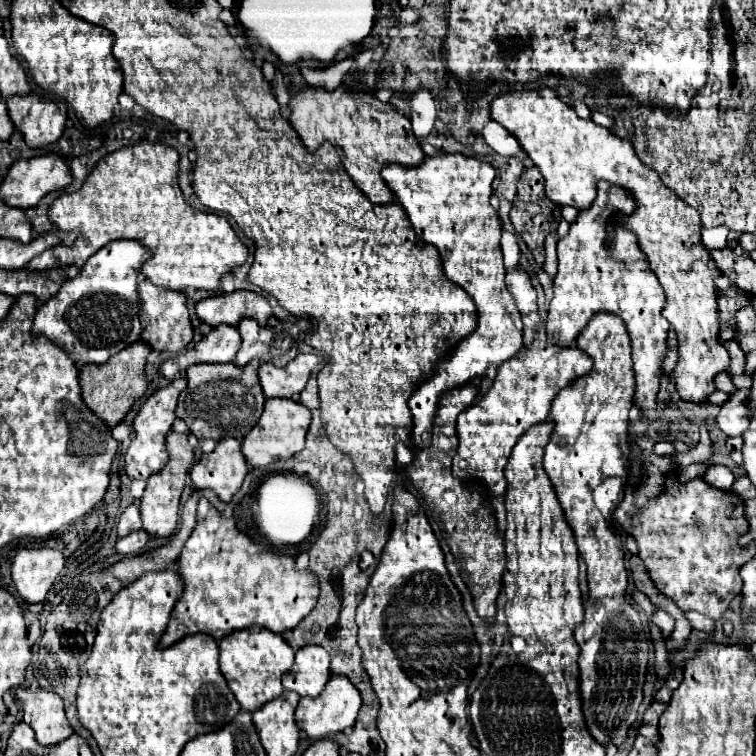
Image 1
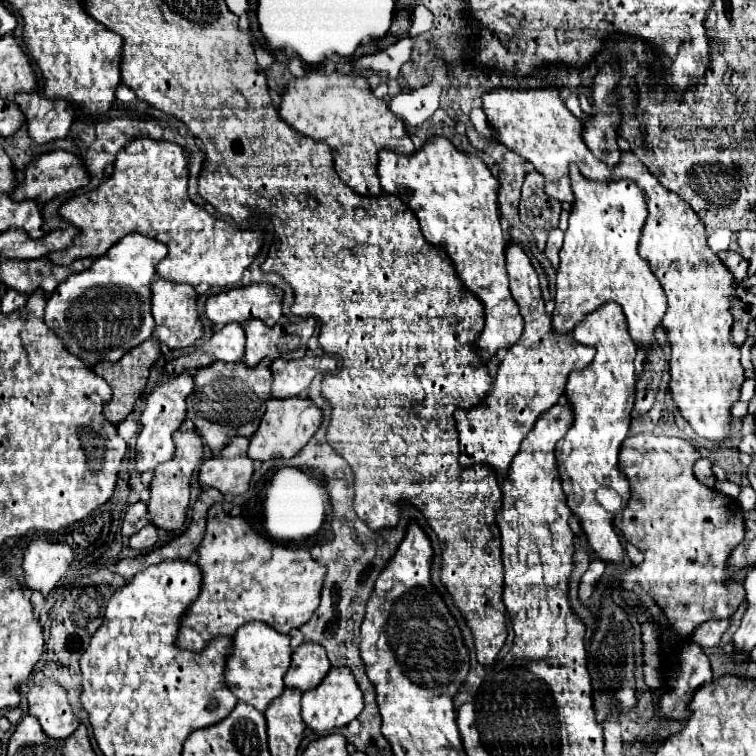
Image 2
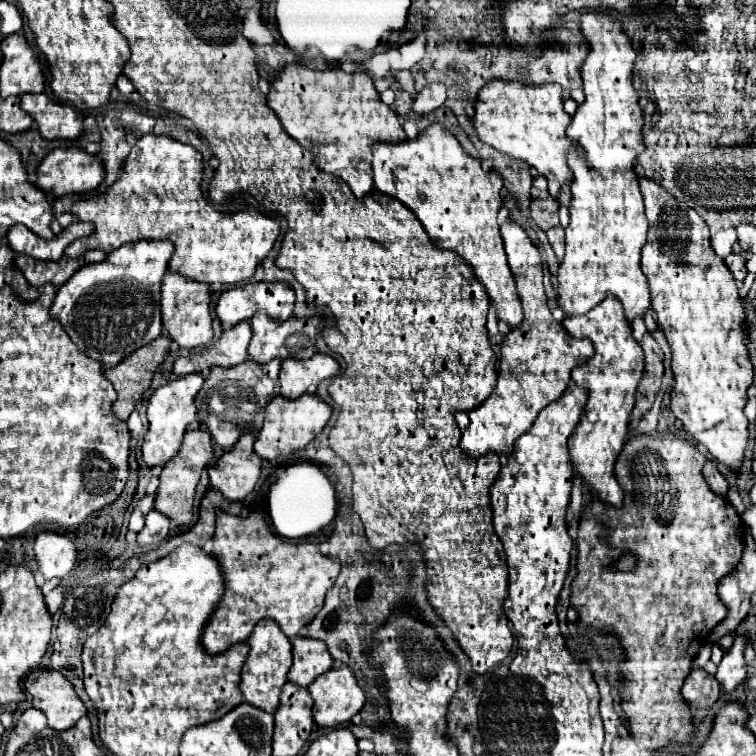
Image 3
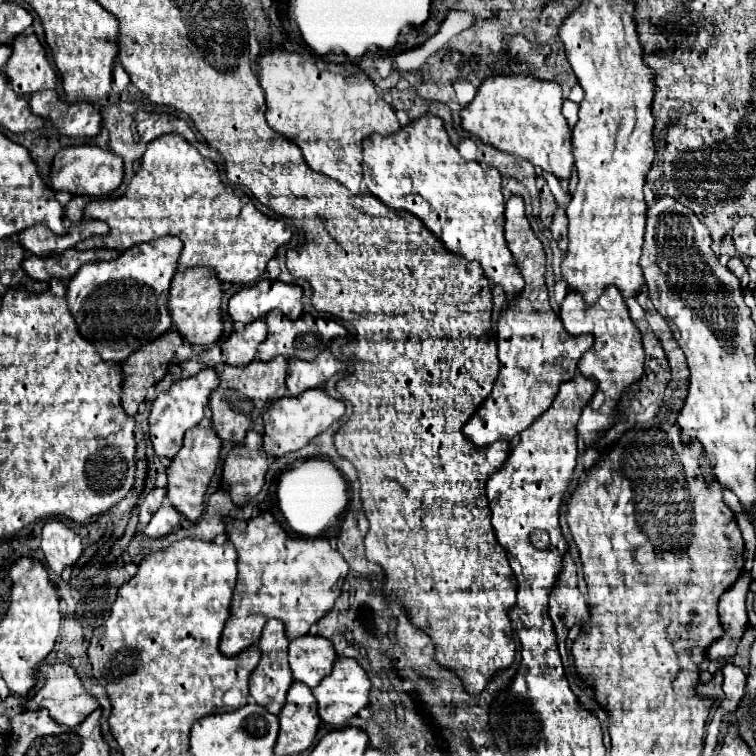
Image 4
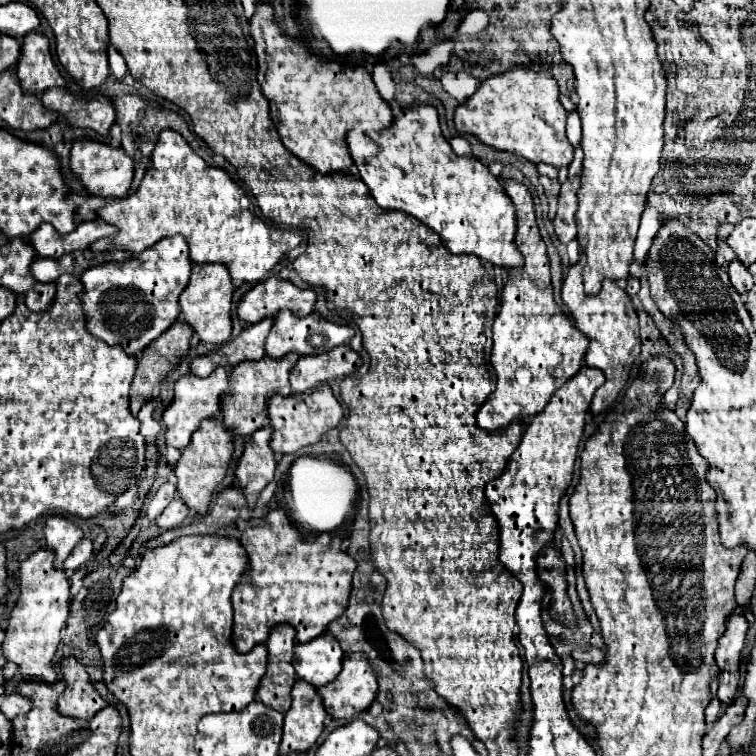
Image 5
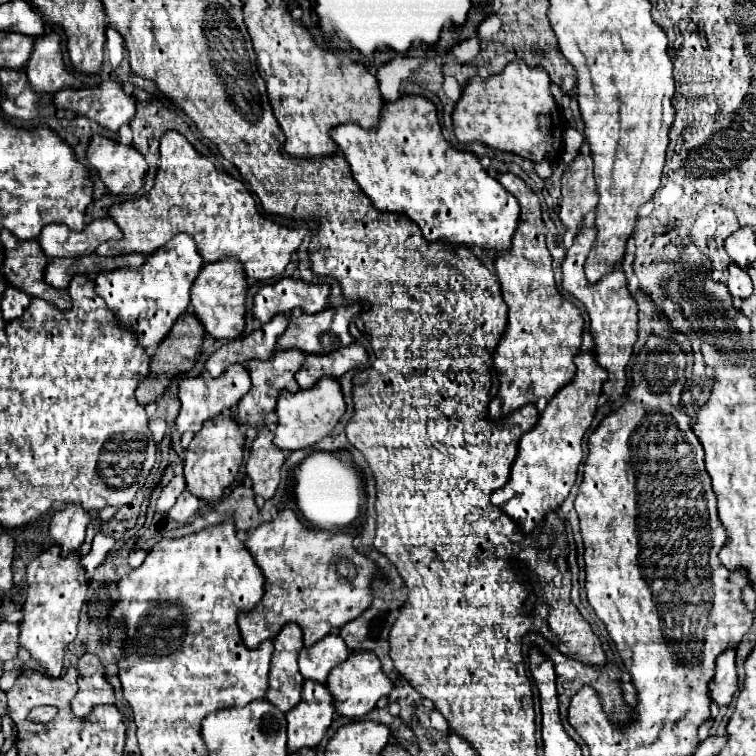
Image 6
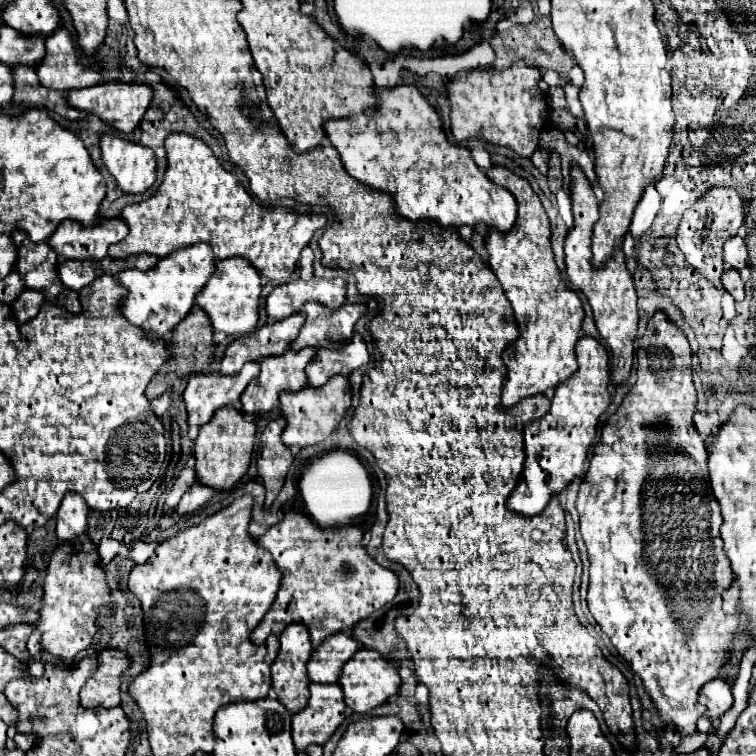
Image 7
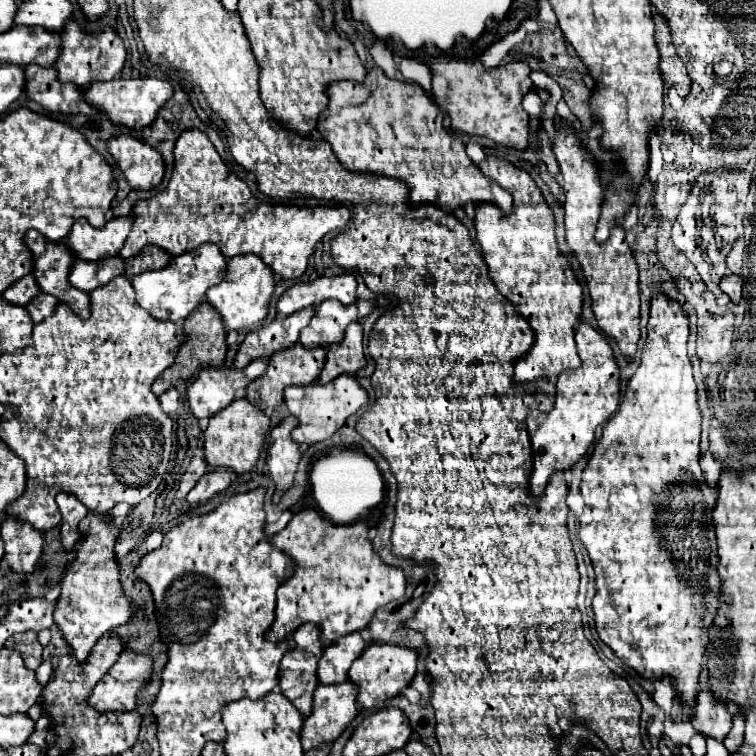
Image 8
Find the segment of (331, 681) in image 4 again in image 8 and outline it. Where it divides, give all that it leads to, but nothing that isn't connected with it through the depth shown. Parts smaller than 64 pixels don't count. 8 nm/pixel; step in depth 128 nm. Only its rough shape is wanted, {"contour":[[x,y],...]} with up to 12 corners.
{"contour":[[372,642],[350,668],[376,708],[416,676],[416,650]]}

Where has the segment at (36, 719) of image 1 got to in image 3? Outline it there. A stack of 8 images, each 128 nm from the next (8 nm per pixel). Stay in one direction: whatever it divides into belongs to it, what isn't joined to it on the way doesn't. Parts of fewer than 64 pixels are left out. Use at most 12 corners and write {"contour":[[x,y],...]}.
{"contour":[[62,672],[26,678],[32,706],[54,730],[88,712]]}

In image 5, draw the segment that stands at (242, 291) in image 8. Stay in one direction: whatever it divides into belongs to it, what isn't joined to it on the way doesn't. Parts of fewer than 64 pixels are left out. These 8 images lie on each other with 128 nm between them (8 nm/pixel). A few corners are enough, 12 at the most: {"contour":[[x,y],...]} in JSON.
{"contour":[[194,264],[180,296],[202,342],[232,334],[234,284],[222,264]]}

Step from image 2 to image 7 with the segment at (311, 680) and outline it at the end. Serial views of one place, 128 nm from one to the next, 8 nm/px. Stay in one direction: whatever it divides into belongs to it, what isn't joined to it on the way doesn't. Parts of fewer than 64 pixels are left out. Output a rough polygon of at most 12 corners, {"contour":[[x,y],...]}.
{"contour":[[340,632],[314,650],[310,680],[338,682],[360,644]]}

